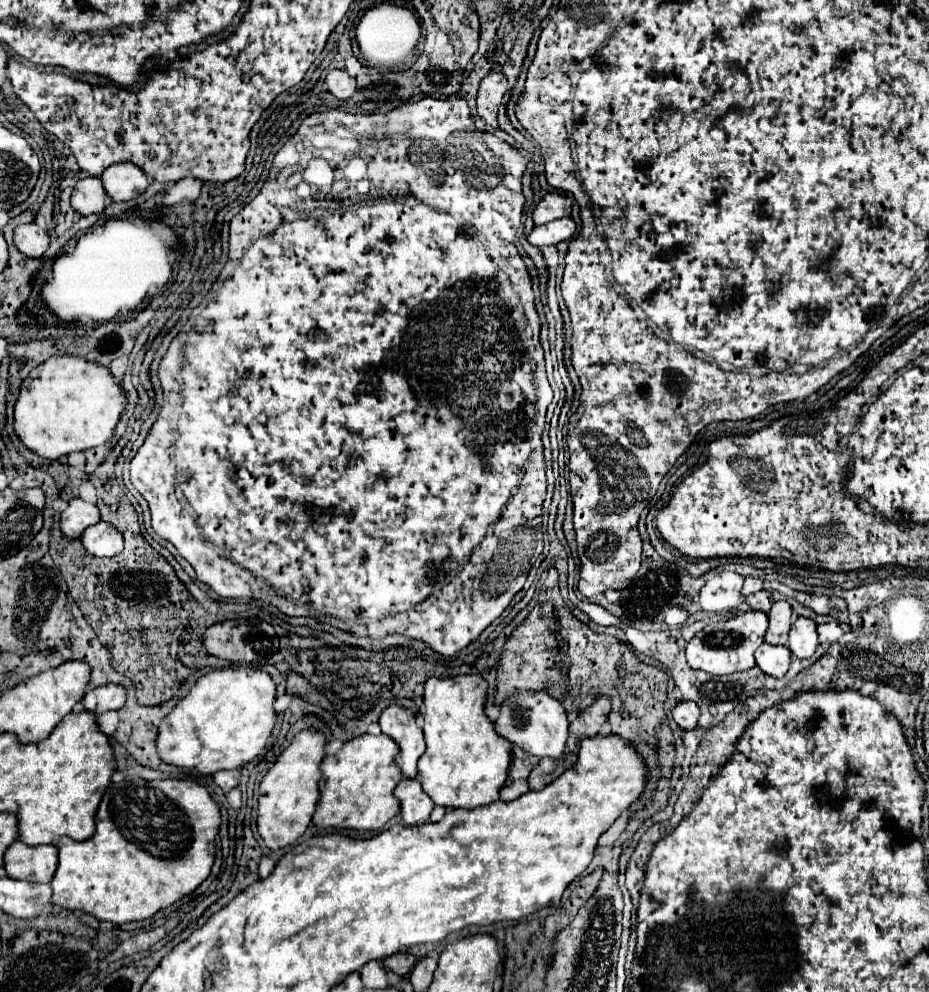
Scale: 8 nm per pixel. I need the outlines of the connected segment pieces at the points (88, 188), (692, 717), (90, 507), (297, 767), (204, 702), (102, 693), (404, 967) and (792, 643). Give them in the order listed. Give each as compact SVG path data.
M85 176L75 184L73 196L71 196L71 206L81 214L95 214L101 212L109 202L109 196L105 194L103 180L95 176Z
M679 702L673 708L673 720L683 728L695 728L695 722L699 720L699 706L695 706L695 702Z
M73 498L69 500L67 510L61 514L61 532L67 538L79 538L87 526L97 522L99 522L97 506L81 498Z
M305 728L299 732L289 748L279 756L273 768L265 774L259 786L259 808L257 808L257 830L265 840L265 846L279 850L291 846L309 826L319 800L321 760L325 758L325 734L317 728Z
M225 668L209 672L197 680L193 690L159 724L159 756L167 764L213 774L215 784L223 792L229 792L241 780L241 770L229 768L243 768L253 762L275 728L277 712L273 702L275 682L263 670Z
M103 684L89 688L83 696L83 706L97 716L101 716L107 710L119 710L127 700L127 690L121 684Z
M399 952L399 954L387 956L387 958L383 960L383 966L385 966L387 970L399 974L399 976L405 976L405 974L411 970L413 962L415 962L415 956L413 956L413 954L409 954L409 952Z
M797 618L791 624L787 646L795 658L813 656L817 648L817 624L809 618Z

